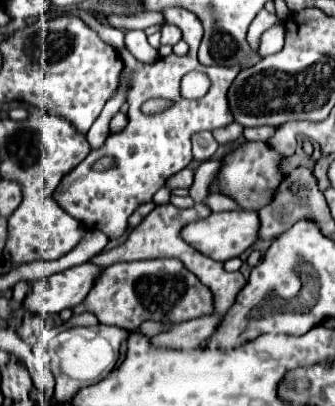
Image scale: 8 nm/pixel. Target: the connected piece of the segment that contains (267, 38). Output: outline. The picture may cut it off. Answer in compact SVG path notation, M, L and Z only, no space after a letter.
M277 21L273 27L269 27L263 37L261 37L261 47L259 47L259 55L267 57L271 53L279 53L283 49L285 43L285 21Z

